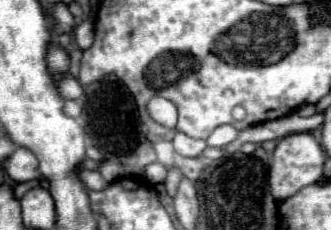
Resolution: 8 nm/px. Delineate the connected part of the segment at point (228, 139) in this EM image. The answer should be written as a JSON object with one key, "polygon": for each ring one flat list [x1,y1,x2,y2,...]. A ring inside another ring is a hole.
{"polygon":[[224,125,224,127,216,127,216,131,206,139,210,147,224,147,228,143,232,143,238,137,238,129,232,125]]}

